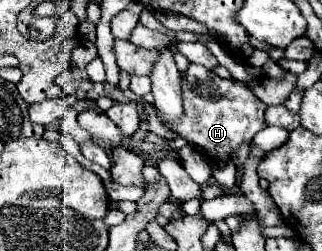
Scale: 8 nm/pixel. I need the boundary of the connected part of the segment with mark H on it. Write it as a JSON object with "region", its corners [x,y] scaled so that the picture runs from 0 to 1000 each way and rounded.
{"region":[[[590,255],[565,295],[565,398],[571,398],[571,462],[553,478],[516,478],[484,446],[491,478],[578,550],[596,582],[615,582],[665,637],[708,637],[714,614],[752,574],[783,566],[789,534],[826,510],[820,438],[826,414],[807,406],[758,327],[696,319],[671,287],[640,279],[634,263]]]}

